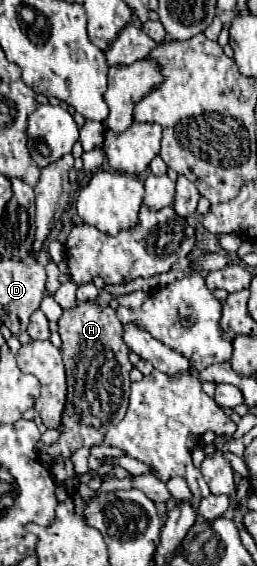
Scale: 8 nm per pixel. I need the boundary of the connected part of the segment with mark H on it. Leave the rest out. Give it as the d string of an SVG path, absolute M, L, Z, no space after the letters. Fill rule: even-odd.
M77 302L75 308L63 310L63 316L59 318L59 334L63 340L61 354L67 370L67 398L71 404L65 404L61 436L47 448L47 454L51 458L57 458L59 454L65 456L63 466L51 468L55 480L63 482L75 476L69 460L71 452L81 446L101 444L107 428L125 416L131 384L129 372L133 366L129 362L129 346L123 342L123 324L109 306L103 308L95 302Z

